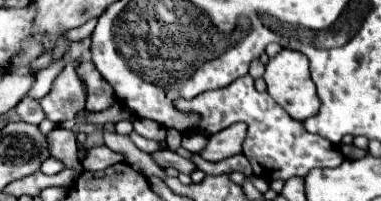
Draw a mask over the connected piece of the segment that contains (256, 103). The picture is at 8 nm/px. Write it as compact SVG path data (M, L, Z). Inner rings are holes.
M249 75L233 81L231 85L227 85L227 89L201 93L191 101L179 97L177 101L173 101L173 107L183 113L199 115L199 123L195 125L195 129L205 137L219 133L237 121L245 121L249 129L243 143L243 155L249 159L253 173L259 177L287 181L291 177L305 177L313 167L339 167L345 161L337 145L325 141L323 137L305 133L301 129L301 123L293 121L289 113L285 113L285 109L281 109L267 93L259 93L255 89L253 77Z

